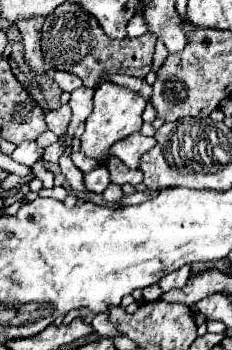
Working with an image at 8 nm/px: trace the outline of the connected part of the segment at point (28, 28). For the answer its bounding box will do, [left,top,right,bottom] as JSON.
[18,18,44,72]

